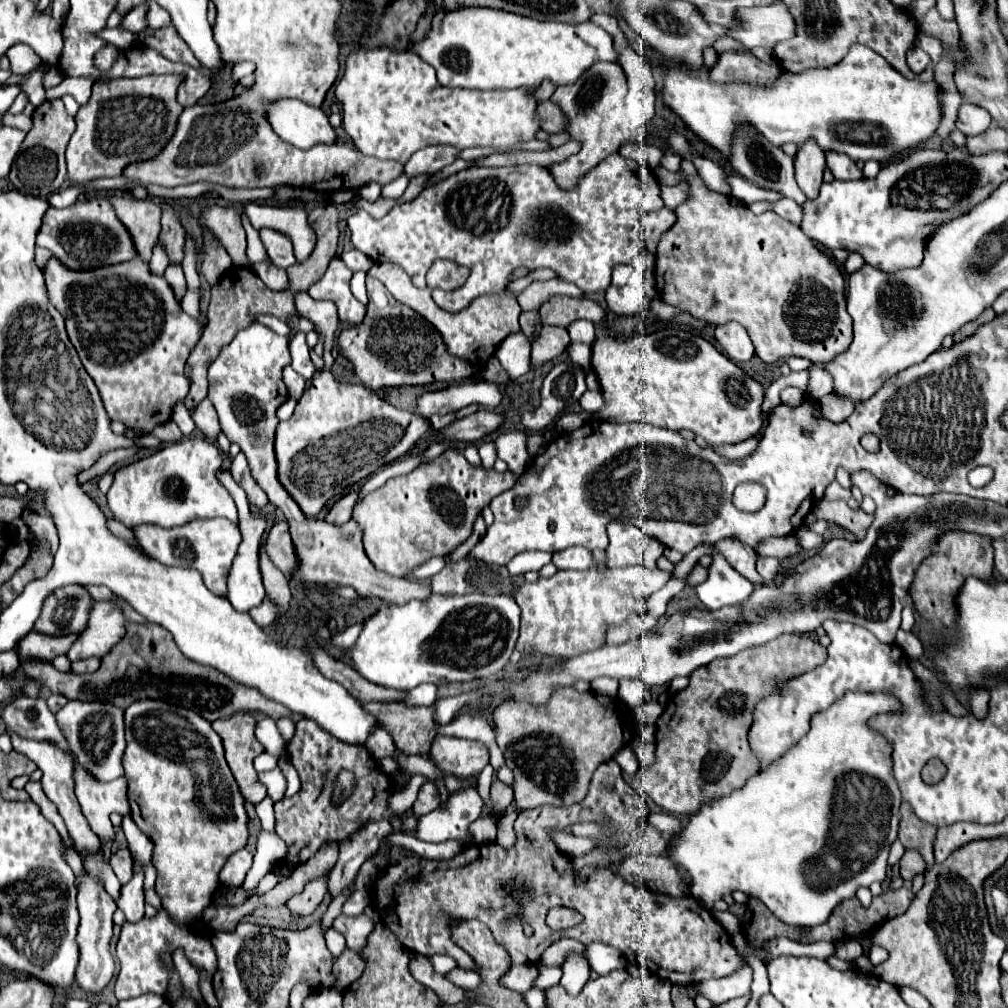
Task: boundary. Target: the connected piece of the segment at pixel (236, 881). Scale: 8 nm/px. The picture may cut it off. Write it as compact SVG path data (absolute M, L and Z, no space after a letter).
M241 849L233 855L229 855L227 863L223 865L221 873L219 873L219 885L221 887L241 887L245 873L249 871L253 861L253 855L247 849Z

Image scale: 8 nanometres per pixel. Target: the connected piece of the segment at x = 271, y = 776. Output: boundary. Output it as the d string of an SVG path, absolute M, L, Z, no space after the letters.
M273 769L269 773L259 773L259 781L267 787L267 797L271 797L273 803L283 799L283 795L285 795L285 777L279 769Z

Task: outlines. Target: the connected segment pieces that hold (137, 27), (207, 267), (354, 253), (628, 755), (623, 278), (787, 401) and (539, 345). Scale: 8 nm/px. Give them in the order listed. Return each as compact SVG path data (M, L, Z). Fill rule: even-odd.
M137 5L131 13L127 13L127 17L125 17L121 27L125 27L127 31L131 31L135 35L147 31L147 7L149 5L141 5L141 7Z
M207 229L203 231L203 251L205 259L201 265L201 275L207 279L211 287L215 287L221 281L221 277L233 267L233 261L227 255L227 251L219 245L219 241L215 241L211 233L207 233Z
M351 249L351 251L343 253L341 259L345 261L345 265L347 265L351 271L363 271L363 273L367 273L369 267L373 265L373 261L369 261L369 257L365 257L365 255L363 255L361 251L357 251L357 249Z
M623 747L621 753L615 755L615 761L617 761L619 767L621 767L625 773L629 773L629 775L635 775L635 773L639 771L639 763L637 763L637 757L635 757L635 753L633 753L631 747Z
M617 265L617 267L613 267L613 283L615 285L625 285L629 275L631 275L631 271L633 271L631 265Z
M789 387L789 389L785 389L780 393L781 403L783 405L793 405L793 407L801 405L803 397L805 397L805 393L801 389L797 389L797 387Z
M543 325L539 337L533 341L531 357L537 363L547 363L565 353L565 347L571 343L567 329L553 325Z

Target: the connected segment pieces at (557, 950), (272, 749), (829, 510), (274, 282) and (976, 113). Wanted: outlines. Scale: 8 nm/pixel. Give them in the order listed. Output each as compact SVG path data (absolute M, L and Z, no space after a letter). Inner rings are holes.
M559 939L555 941L543 955L541 959L535 963L537 967L539 965L547 965L547 967L563 967L565 959L569 953L577 953L579 957L585 959L585 945L575 941L575 939Z
M263 717L257 721L257 727L255 727L255 739L265 747L267 753L271 755L279 755L281 749L283 749L283 737L277 729L277 723L271 719L271 717Z
M823 499L813 507L813 515L817 519L837 523L839 527L851 531L857 539L863 539L869 529L869 523L873 523L873 515L867 515L861 509L851 509L845 501L825 501Z
M269 261L265 263L255 263L253 271L261 277L261 281L271 289L271 291L285 291L289 287L289 277L287 271L283 269L275 269L273 265L269 265Z
M963 103L959 107L959 113L957 113L957 121L955 121L957 129L963 131L965 135L977 135L977 133L983 133L985 129L989 129L991 125L991 115L977 107L977 105L971 105L971 103Z

